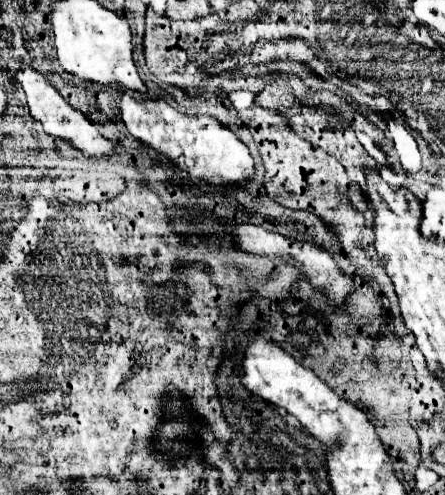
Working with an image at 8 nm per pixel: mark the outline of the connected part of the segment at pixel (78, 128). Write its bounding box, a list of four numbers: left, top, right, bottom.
[17,67,115,157]

